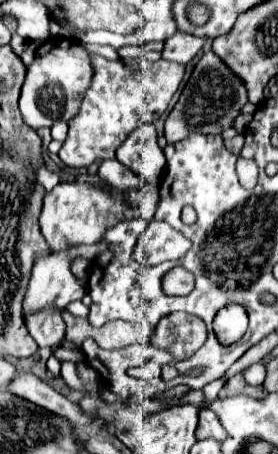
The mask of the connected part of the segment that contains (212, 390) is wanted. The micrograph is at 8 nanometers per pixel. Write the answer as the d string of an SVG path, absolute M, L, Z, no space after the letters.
M218 379L218 381L212 381L212 383L208 383L208 385L204 387L204 395L206 395L206 401L208 401L208 403L218 397L218 391L224 387L224 383L226 383L226 379Z

